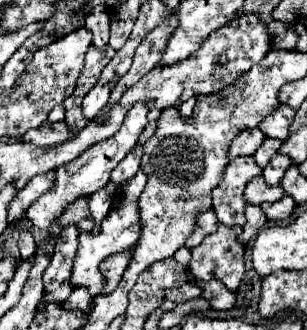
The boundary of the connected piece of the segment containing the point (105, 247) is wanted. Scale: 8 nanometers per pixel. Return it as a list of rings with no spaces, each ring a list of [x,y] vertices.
[[[139,170],[131,180],[121,184],[117,194],[115,194],[115,200],[113,200],[113,206],[111,206],[109,214],[101,222],[99,234],[91,234],[91,232],[80,234],[77,260],[73,264],[73,276],[71,276],[73,288],[83,286],[83,288],[89,290],[92,297],[101,294],[101,290],[105,286],[105,278],[99,272],[99,264],[109,254],[115,254],[115,252],[121,252],[121,250],[127,250],[127,248],[135,246],[135,242],[141,234],[141,224],[139,224],[139,216],[137,216],[137,200],[141,196],[143,188],[145,188],[145,182],[147,182],[147,176],[145,176],[143,170]]]

